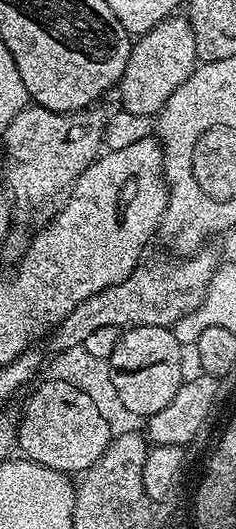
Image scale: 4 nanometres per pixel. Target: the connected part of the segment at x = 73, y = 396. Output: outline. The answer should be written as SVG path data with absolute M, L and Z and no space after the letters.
M46 379L29 395L28 402L22 406L16 429L16 445L27 460L69 475L83 474L96 463L112 438L90 396L71 383L53 379Z

